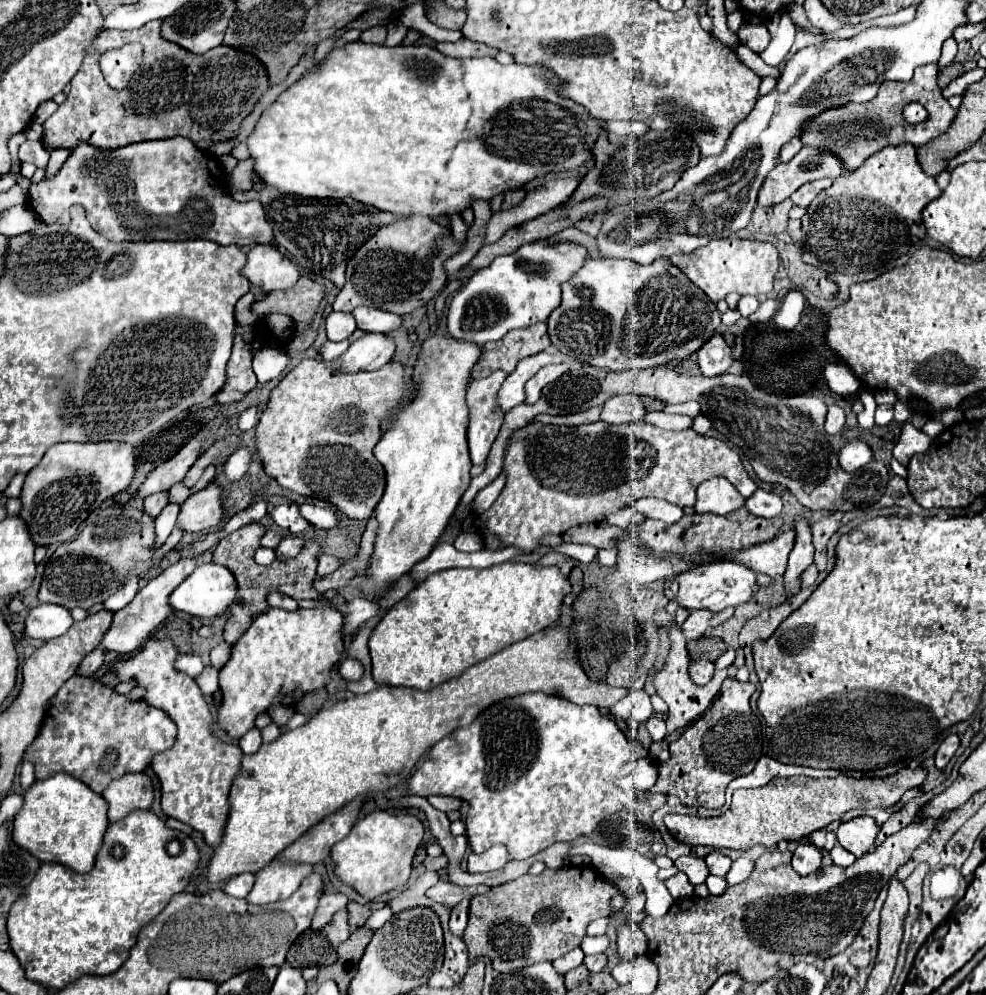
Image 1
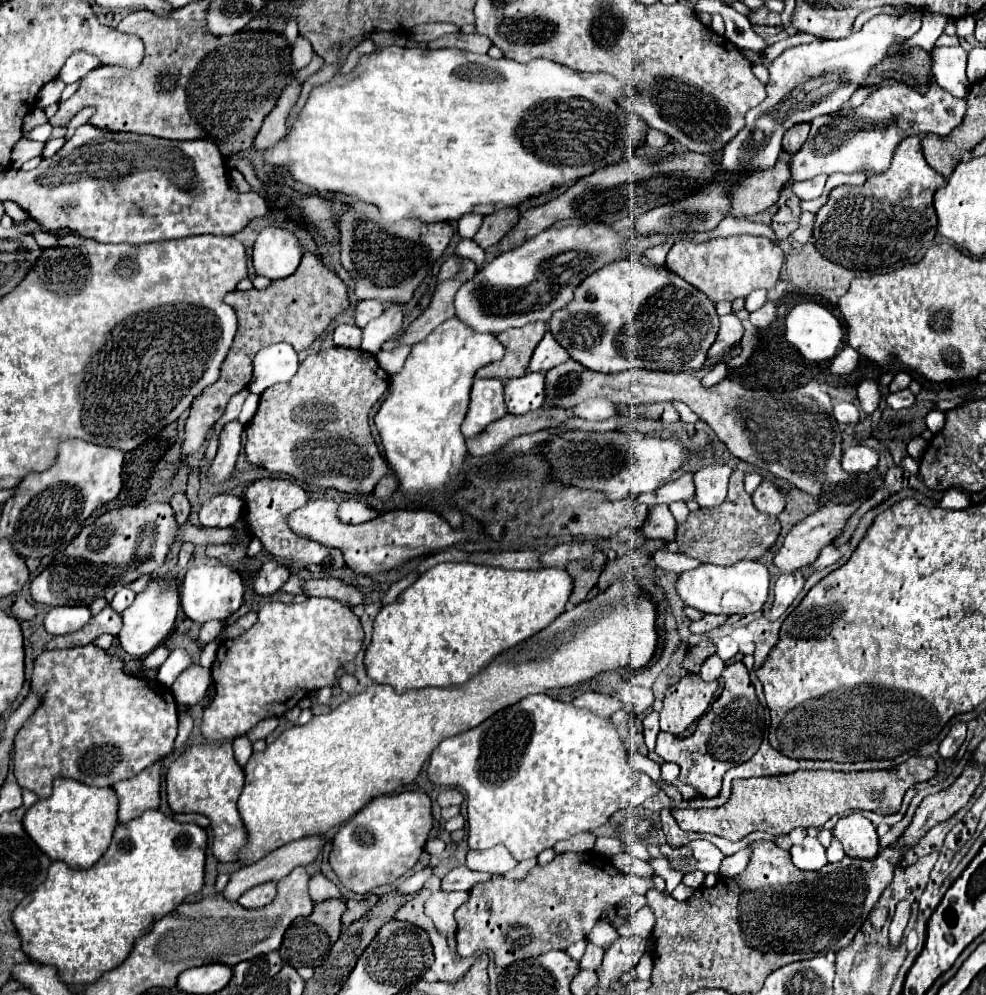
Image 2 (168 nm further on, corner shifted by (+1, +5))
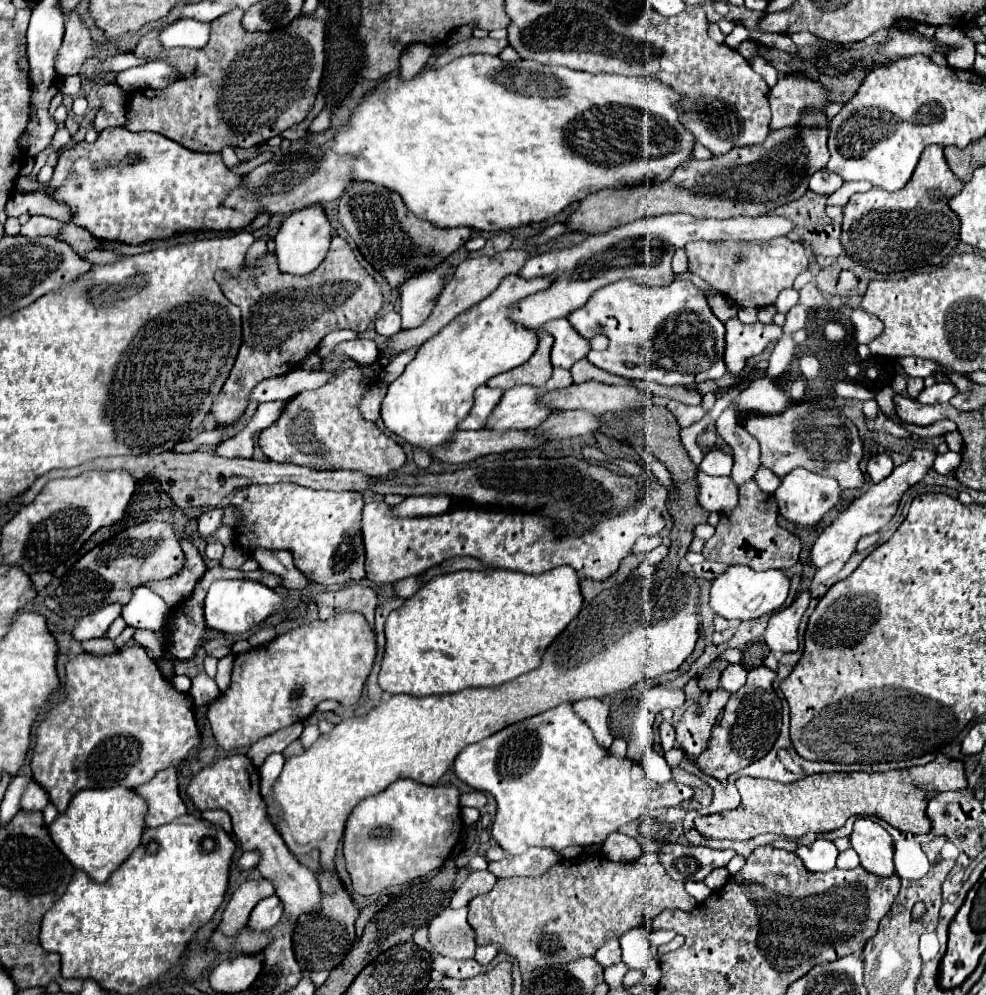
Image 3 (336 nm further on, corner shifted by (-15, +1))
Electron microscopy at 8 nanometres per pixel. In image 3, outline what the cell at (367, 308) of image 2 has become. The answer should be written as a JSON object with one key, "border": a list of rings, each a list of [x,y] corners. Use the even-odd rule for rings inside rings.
{"border":[[[386,311],[382,317],[376,319],[376,331],[380,335],[396,335],[400,331],[400,315],[396,311]]]}

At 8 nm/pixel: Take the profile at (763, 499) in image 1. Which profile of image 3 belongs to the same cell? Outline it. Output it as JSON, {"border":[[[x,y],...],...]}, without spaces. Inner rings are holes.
{"border":[[[794,469],[788,473],[780,487],[776,489],[774,497],[780,507],[780,515],[796,525],[816,525],[838,501],[840,501],[840,485],[836,485],[836,479],[832,477],[822,477],[816,473],[810,473],[806,469]]]}

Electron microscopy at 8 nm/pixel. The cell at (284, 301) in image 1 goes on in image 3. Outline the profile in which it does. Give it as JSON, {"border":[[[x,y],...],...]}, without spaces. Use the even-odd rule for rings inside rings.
{"border":[[[332,237],[326,259],[320,263],[318,269],[314,269],[312,273],[308,273],[304,277],[292,277],[286,273],[278,273],[276,257],[274,257],[274,253],[268,253],[262,261],[262,275],[252,275],[252,273],[242,271],[240,277],[232,277],[232,275],[220,271],[216,275],[216,281],[222,289],[222,293],[234,305],[238,305],[242,309],[242,329],[244,329],[242,347],[240,347],[240,353],[236,357],[236,363],[232,367],[232,373],[212,403],[210,415],[214,417],[216,427],[234,425],[244,415],[250,393],[260,381],[270,379],[270,377],[278,377],[278,375],[284,375],[284,373],[296,369],[298,361],[302,357],[306,357],[308,353],[312,353],[316,349],[316,345],[330,331],[352,329],[356,333],[362,333],[382,307],[382,291],[380,291],[378,283],[360,267],[350,245],[342,237]]]}

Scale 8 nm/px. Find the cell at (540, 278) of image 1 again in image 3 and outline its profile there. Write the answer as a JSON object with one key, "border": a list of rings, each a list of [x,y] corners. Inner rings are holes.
{"border":[[[684,213],[672,215],[656,215],[644,217],[620,227],[614,227],[606,233],[588,235],[582,243],[554,249],[536,257],[530,257],[524,267],[518,271],[522,279],[536,277],[552,277],[548,289],[538,291],[520,303],[512,305],[510,319],[528,329],[540,329],[552,319],[564,319],[572,311],[580,309],[588,297],[614,281],[620,279],[636,279],[650,287],[664,287],[678,277],[672,273],[670,261],[678,247],[684,247],[690,241],[766,241],[772,237],[782,237],[792,231],[794,225],[778,215],[762,215],[762,217],[732,217],[732,219],[696,219]]]}

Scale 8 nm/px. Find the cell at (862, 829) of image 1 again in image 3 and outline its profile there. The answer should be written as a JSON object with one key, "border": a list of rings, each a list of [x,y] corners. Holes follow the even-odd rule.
{"border":[[[856,819],[850,841],[868,873],[880,877],[890,877],[894,873],[894,843],[880,823],[872,819]]]}

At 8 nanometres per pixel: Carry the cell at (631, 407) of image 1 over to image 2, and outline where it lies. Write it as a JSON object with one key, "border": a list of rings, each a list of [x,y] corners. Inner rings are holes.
{"border":[[[602,397],[602,399],[582,401],[580,405],[574,405],[570,411],[574,417],[582,417],[588,421],[602,421],[602,419],[610,419],[616,415],[616,405]]]}

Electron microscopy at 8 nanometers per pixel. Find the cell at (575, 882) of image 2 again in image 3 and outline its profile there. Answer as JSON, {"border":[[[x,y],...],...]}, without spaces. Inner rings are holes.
{"border":[[[578,855],[576,859],[552,865],[540,877],[498,879],[490,893],[474,897],[468,907],[468,923],[476,931],[476,945],[500,945],[504,953],[520,963],[520,971],[526,973],[542,965],[594,955],[610,937],[620,937],[624,931],[642,925],[644,919],[654,919],[666,907],[690,911],[696,907],[696,899],[684,891],[684,883],[672,881],[662,865],[642,865],[638,861],[614,863],[604,855]]]}

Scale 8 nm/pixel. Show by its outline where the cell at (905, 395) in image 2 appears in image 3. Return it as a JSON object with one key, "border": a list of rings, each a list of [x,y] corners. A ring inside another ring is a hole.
{"border":[[[936,383],[932,387],[926,387],[920,395],[918,401],[922,405],[934,405],[934,403],[948,403],[950,397],[956,395],[956,387],[952,383]]]}

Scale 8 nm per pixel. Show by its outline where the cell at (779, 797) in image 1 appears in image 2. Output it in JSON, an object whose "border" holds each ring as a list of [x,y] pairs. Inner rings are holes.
{"border":[[[910,757],[896,769],[880,769],[844,773],[831,770],[798,770],[790,775],[736,779],[732,781],[732,795],[726,805],[718,809],[672,809],[680,829],[718,835],[728,841],[740,841],[752,831],[766,831],[772,835],[786,835],[796,827],[822,827],[832,815],[846,811],[872,811],[880,815],[892,815],[900,811],[904,793],[920,783],[928,781],[936,773],[936,761],[932,757]]]}

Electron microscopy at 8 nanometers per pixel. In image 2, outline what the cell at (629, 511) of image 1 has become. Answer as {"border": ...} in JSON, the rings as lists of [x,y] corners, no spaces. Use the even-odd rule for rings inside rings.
{"border":[[[684,473],[680,479],[662,485],[656,493],[639,495],[637,499],[644,505],[656,505],[656,503],[690,501],[692,497],[694,497],[694,481],[692,481],[692,473]]]}

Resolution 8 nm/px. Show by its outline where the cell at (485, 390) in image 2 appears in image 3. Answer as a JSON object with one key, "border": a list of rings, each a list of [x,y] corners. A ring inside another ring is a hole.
{"border":[[[482,385],[480,389],[476,389],[476,401],[472,407],[472,413],[460,423],[460,429],[464,431],[478,431],[486,425],[488,417],[492,415],[494,407],[500,403],[504,391],[502,389],[492,389],[488,385]]]}

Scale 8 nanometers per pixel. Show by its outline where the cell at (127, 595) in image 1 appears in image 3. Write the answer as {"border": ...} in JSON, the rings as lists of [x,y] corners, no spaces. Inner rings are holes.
{"border":[[[136,587],[130,603],[122,609],[122,617],[130,627],[154,631],[164,627],[168,611],[170,607],[160,595],[156,595],[148,587]]]}

